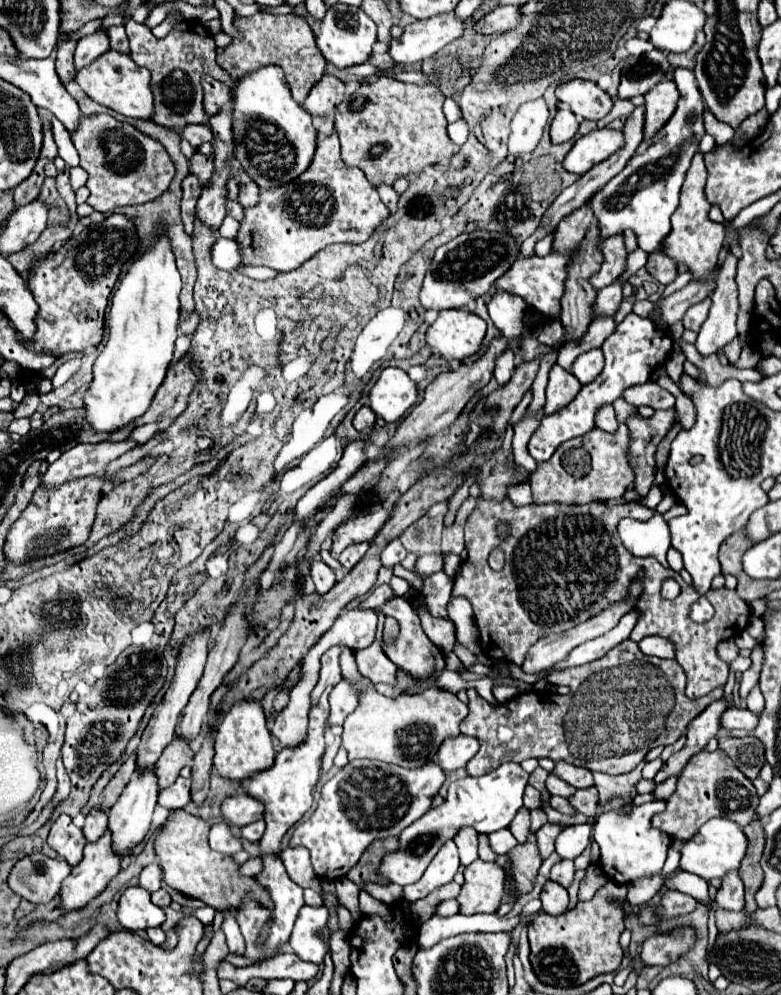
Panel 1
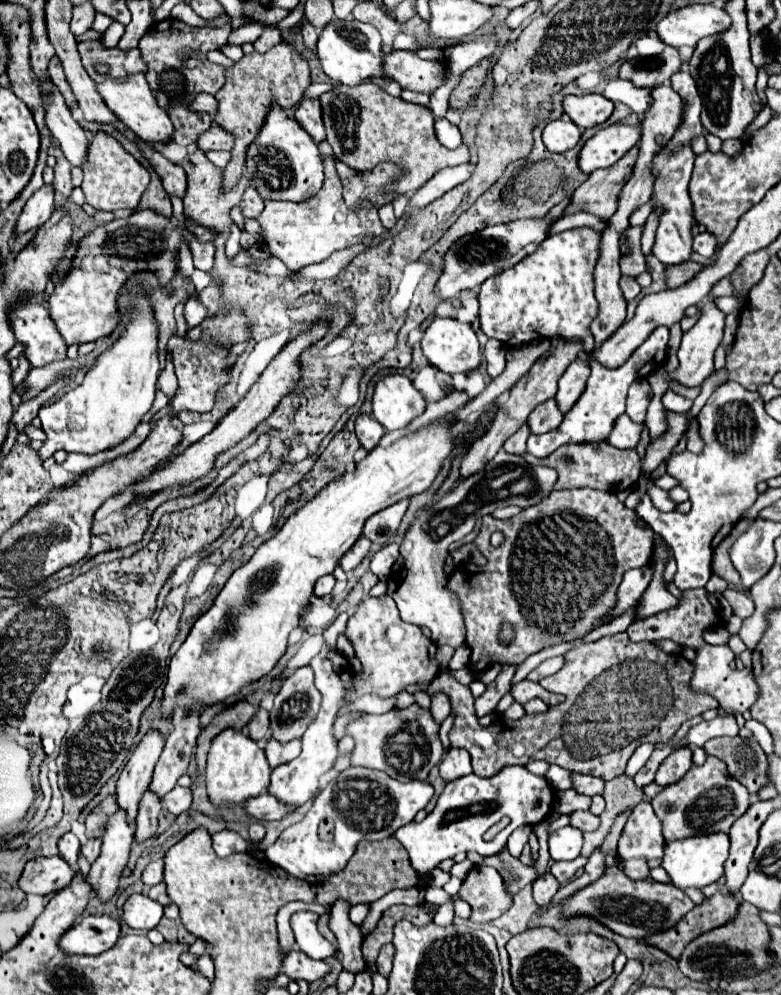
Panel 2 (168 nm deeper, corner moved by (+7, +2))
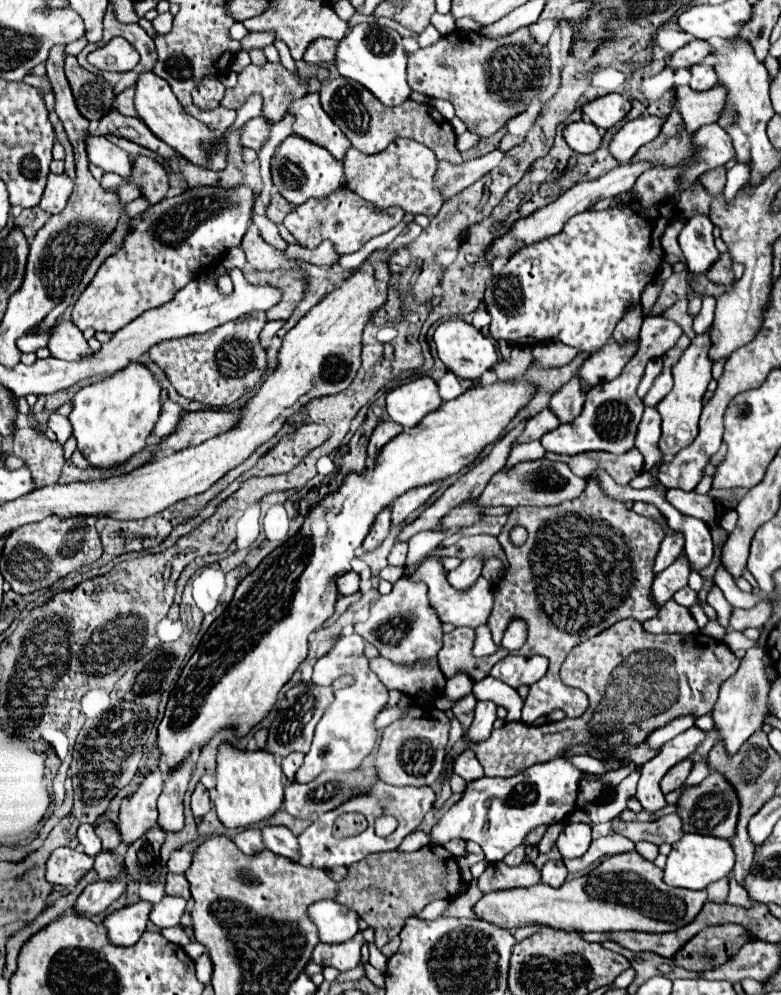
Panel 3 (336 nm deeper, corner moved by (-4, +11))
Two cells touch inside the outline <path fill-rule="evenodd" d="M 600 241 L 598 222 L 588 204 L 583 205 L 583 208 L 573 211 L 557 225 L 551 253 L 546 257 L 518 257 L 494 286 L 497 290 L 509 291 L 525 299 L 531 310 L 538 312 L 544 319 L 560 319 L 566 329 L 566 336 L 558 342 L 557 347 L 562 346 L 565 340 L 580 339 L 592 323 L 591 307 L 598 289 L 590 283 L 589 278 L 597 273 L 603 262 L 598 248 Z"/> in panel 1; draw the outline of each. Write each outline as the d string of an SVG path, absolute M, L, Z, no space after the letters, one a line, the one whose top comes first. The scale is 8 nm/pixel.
M588 204L583 208L573 211L565 219L560 221L555 230L552 241L552 251L559 252L563 256L568 256L567 279L564 281L564 293L560 299L560 316L562 325L566 329L566 336L558 342L557 347L562 346L565 340L580 339L580 336L587 332L589 324L592 323L591 307L597 297L598 289L589 281L594 273L600 269L603 256L601 255L598 244L600 244L600 229L598 222L592 211L589 210Z
M551 251L546 257L532 255L528 258L515 260L511 267L494 283L497 290L509 291L527 301L534 312L538 312L544 319L558 318L560 316L560 299L564 293L564 281L567 279L568 256Z

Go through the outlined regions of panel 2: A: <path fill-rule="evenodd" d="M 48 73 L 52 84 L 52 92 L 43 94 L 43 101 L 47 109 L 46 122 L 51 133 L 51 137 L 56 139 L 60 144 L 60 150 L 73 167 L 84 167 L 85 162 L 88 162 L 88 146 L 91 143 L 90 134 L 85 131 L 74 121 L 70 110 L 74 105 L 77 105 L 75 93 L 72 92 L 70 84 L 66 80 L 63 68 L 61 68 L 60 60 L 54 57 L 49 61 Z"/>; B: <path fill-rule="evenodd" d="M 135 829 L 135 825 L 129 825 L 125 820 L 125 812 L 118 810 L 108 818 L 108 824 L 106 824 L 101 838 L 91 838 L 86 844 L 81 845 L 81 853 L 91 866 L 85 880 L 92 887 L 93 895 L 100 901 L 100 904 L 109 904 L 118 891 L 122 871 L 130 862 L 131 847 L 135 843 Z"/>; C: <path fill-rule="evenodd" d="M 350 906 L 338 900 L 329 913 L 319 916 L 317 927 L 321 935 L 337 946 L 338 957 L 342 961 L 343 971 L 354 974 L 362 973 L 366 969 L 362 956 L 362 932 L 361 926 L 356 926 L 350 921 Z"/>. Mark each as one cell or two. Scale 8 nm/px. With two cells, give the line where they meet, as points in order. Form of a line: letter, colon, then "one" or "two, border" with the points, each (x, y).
A: two, border (52, 85), (57, 89), (70, 109)
B: two, border (101, 838), (100, 852), (91, 865)
C: two, border (329, 912), (328, 925), (336, 939), (337, 945)

